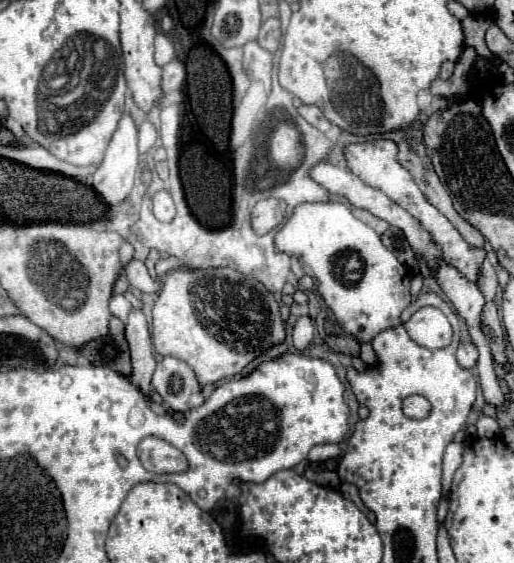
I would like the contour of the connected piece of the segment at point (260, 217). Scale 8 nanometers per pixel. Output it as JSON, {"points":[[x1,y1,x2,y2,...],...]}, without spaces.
{"points":[[277,198,259,200,251,212,251,226,255,234,269,234,273,228,281,226,287,214,287,204]]}

